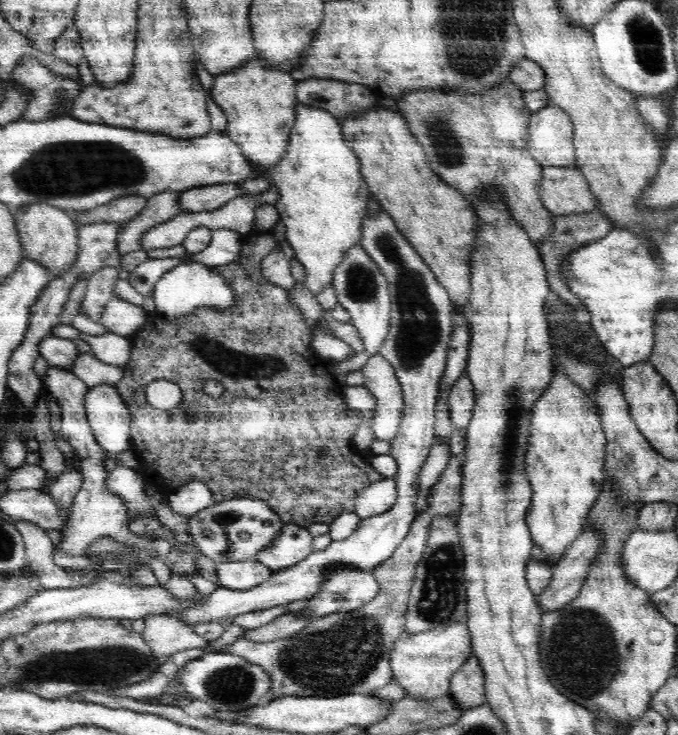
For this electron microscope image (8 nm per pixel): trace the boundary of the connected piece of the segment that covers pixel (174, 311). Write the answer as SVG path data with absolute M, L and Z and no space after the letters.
M184 261L171 268L157 281L154 291L150 295L155 301L155 313L168 321L176 320L200 306L230 308L236 304L236 293L224 281L224 278L217 274L214 268L195 261Z

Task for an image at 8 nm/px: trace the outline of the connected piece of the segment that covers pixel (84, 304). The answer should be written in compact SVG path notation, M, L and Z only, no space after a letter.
M99 268L88 280L88 288L83 296L78 312L100 323L105 304L112 298L112 288L119 278L114 268Z

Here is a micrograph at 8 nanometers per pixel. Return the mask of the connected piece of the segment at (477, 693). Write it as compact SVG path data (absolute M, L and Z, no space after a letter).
M471 656L451 678L449 695L464 711L487 702L482 670L480 660Z

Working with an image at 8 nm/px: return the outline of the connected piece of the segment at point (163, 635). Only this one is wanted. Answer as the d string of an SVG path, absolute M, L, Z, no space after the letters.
M165 614L145 616L141 636L156 658L165 658L187 649L210 648L210 643L193 632L193 628Z

